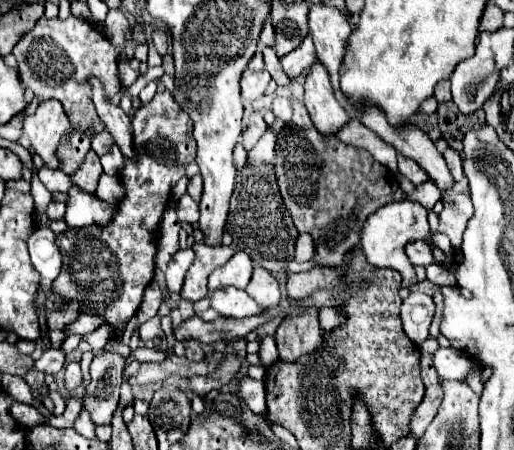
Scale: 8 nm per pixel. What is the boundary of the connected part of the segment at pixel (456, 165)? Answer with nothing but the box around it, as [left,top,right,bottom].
[444,149,464,181]

